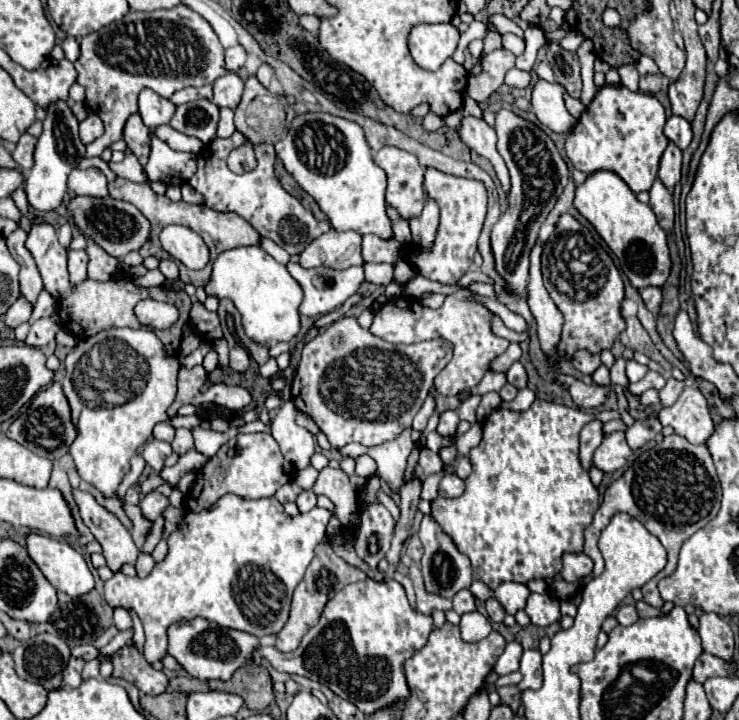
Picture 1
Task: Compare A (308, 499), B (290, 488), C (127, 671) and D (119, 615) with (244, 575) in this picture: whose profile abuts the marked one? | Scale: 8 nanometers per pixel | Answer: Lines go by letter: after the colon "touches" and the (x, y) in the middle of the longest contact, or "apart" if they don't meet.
A: touches (308, 510)
B: touches (278, 500)
C: touches (145, 658)
D: touches (122, 607)

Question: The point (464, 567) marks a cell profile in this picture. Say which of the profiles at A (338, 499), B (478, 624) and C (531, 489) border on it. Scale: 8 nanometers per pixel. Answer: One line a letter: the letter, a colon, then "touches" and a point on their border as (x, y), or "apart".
A: apart
B: apart
C: touches (454, 545)

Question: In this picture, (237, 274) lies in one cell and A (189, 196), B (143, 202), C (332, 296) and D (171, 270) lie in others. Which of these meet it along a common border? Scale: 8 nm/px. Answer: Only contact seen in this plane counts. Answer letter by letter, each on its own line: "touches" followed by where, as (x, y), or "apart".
A: apart
B: touches (232, 248)
C: touches (298, 285)
D: apart

